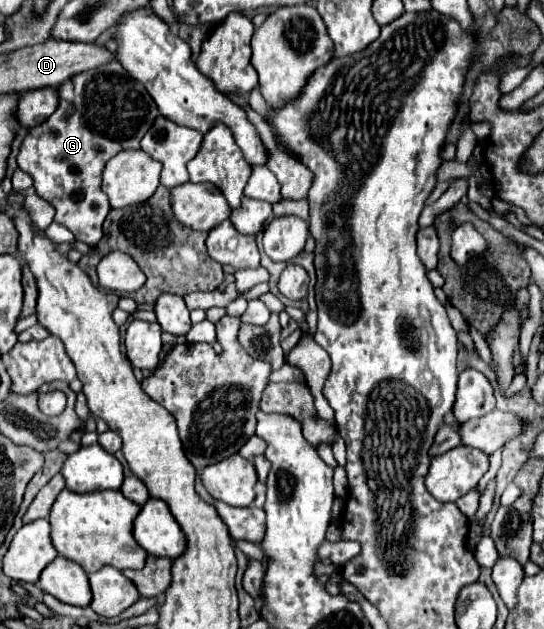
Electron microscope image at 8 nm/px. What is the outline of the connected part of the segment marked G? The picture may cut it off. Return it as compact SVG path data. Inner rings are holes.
M111 61L99 69L79 73L69 81L61 83L57 111L47 117L47 121L29 131L17 155L19 169L31 175L35 191L55 207L55 221L65 225L77 241L83 241L87 245L97 245L101 241L101 225L111 209L107 195L101 189L101 175L105 163L123 149L139 149L139 141L151 129L157 113L157 105L147 93L147 89L137 79L133 79L119 65L119 61Z

